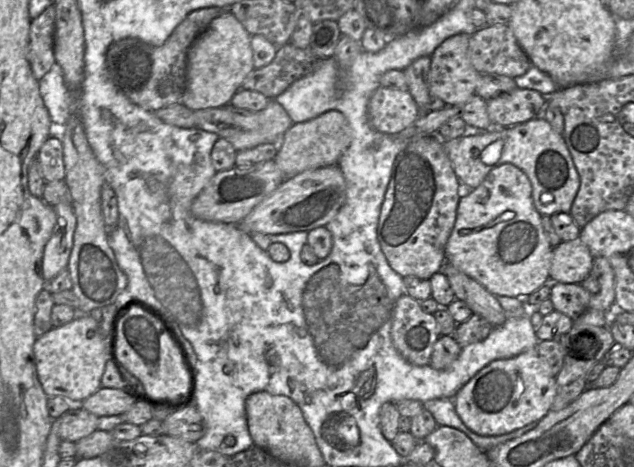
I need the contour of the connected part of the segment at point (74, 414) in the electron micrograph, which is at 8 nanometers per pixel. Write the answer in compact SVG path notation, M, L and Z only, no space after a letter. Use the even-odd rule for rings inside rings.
M84 409L69 410L56 421L61 440L74 443L92 434L98 425L98 417Z

